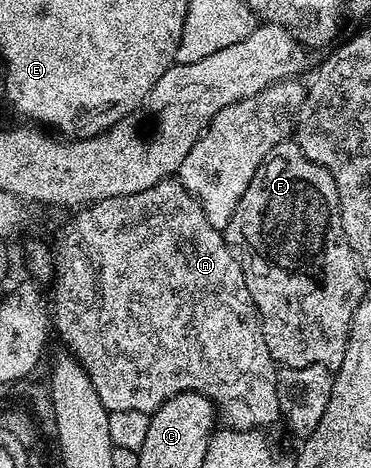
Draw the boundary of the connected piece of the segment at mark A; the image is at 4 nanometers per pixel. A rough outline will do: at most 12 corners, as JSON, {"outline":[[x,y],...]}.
{"outline":[[174,177],[84,206],[53,330],[108,412],[280,421],[245,267]]}

